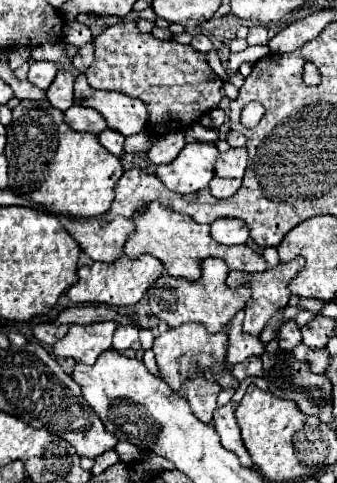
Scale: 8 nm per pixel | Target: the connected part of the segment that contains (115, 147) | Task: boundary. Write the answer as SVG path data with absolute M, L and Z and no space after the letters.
M106 129L98 135L98 141L102 147L106 147L112 155L120 155L124 151L124 135L118 135L118 131Z

